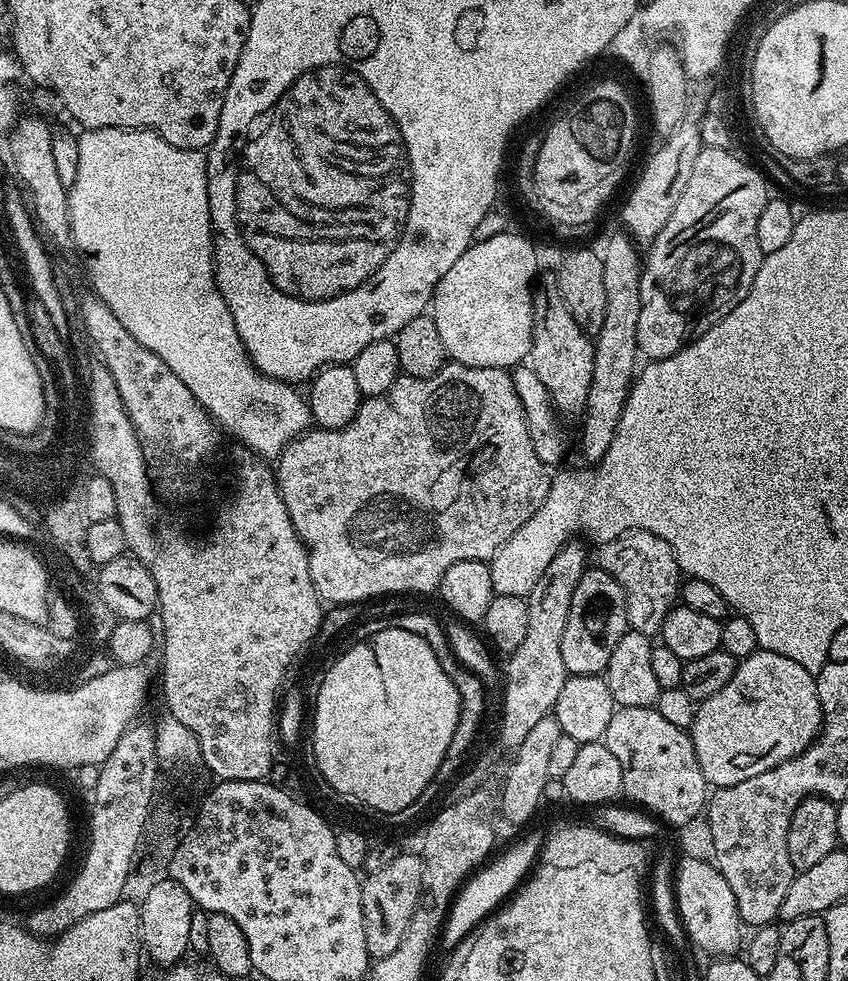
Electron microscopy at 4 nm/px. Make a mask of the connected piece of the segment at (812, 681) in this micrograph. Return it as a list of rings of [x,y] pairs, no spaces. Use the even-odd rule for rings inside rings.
[[[757,650],[737,663],[730,682],[718,694],[710,694],[710,698],[697,703],[690,735],[704,779],[717,789],[746,782],[746,778],[754,778],[775,764],[794,759],[816,739],[821,723],[815,675],[791,658],[782,658],[782,654]]]

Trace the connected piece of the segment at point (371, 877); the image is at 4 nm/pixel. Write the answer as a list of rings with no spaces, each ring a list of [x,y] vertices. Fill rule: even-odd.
[[[413,859],[395,860],[382,870],[367,873],[363,877],[360,889],[362,890],[362,918],[366,926],[366,950],[369,957],[378,962],[394,954],[394,950],[398,950],[410,926],[410,918],[418,906],[418,898],[422,890],[421,868]]]

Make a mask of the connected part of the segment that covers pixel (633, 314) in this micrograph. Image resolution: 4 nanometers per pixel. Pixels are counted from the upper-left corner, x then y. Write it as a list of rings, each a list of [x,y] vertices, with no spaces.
[[[617,230],[602,247],[602,283],[606,286],[606,310],[602,318],[602,326],[594,333],[594,374],[590,374],[590,394],[586,394],[582,419],[584,425],[580,428],[580,452],[584,455],[583,463],[595,466],[610,450],[610,442],[614,442],[614,430],[618,430],[618,422],[622,418],[624,403],[628,392],[632,389],[634,373],[637,371],[638,349],[636,347],[636,331],[638,330],[638,314],[640,313],[640,274],[642,271],[642,256],[631,236]]]

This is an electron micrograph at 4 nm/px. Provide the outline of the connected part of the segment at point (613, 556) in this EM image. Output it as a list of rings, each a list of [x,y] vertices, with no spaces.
[[[627,532],[610,542],[599,545],[599,567],[604,568],[622,586],[626,594],[628,627],[646,637],[657,635],[666,614],[678,600],[682,573],[674,558],[674,550],[662,538],[649,532]]]

